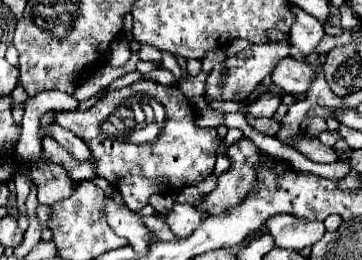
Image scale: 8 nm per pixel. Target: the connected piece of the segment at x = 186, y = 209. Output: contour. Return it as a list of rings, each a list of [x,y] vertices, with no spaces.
[[[174,204],[170,214],[166,216],[166,222],[176,236],[186,238],[200,226],[202,214],[190,204]]]

